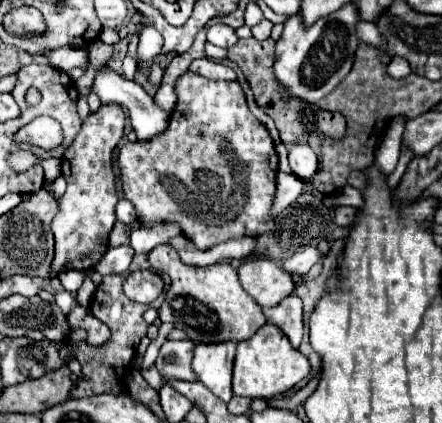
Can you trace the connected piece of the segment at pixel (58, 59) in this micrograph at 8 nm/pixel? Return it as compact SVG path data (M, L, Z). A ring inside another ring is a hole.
M63 48L63 50L53 50L47 54L51 66L69 72L71 68L87 68L89 64L89 56L87 50L71 50L71 48Z

